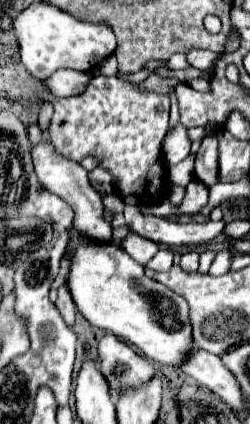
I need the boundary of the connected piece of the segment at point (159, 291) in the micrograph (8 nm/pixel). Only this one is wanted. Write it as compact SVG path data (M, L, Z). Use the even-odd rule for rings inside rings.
M71 236L69 244L75 248L75 256L67 284L87 322L129 340L147 358L179 368L195 350L187 302L167 286L149 280L143 266L129 258L117 244L93 248L93 244L81 244L77 236Z

